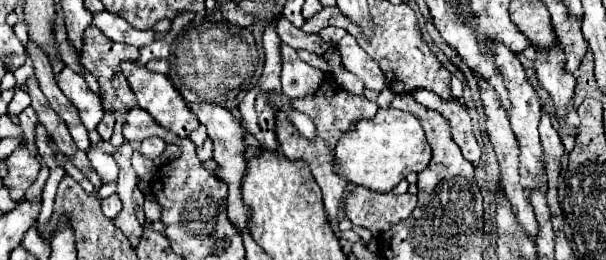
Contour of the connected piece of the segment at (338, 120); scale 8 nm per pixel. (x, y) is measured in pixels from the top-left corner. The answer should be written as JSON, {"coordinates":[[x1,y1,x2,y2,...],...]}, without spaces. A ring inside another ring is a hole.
{"coordinates":[[324,74,322,84,320,84,320,88,314,94,304,96,304,98,294,98,294,100,290,100,290,106,294,110,298,110,298,112,304,112,316,124,316,136,312,140,304,138,294,128,294,124,288,120,288,116,284,112,278,112,276,114,276,138,280,142,280,150,290,160,304,160,304,162,308,162,308,166,312,170,312,176,314,176,314,180,318,182,318,186,322,190,324,208,326,208,326,214,330,218,330,224,338,232,338,204,342,202,344,192,348,190,348,182,344,182,332,170,332,154,334,154,336,142,352,126,352,122,358,120,358,118,372,118,378,112,378,106,376,106,376,102,370,102,366,96,356,96,356,94,350,94,350,92,342,90,336,84,332,74]]}

